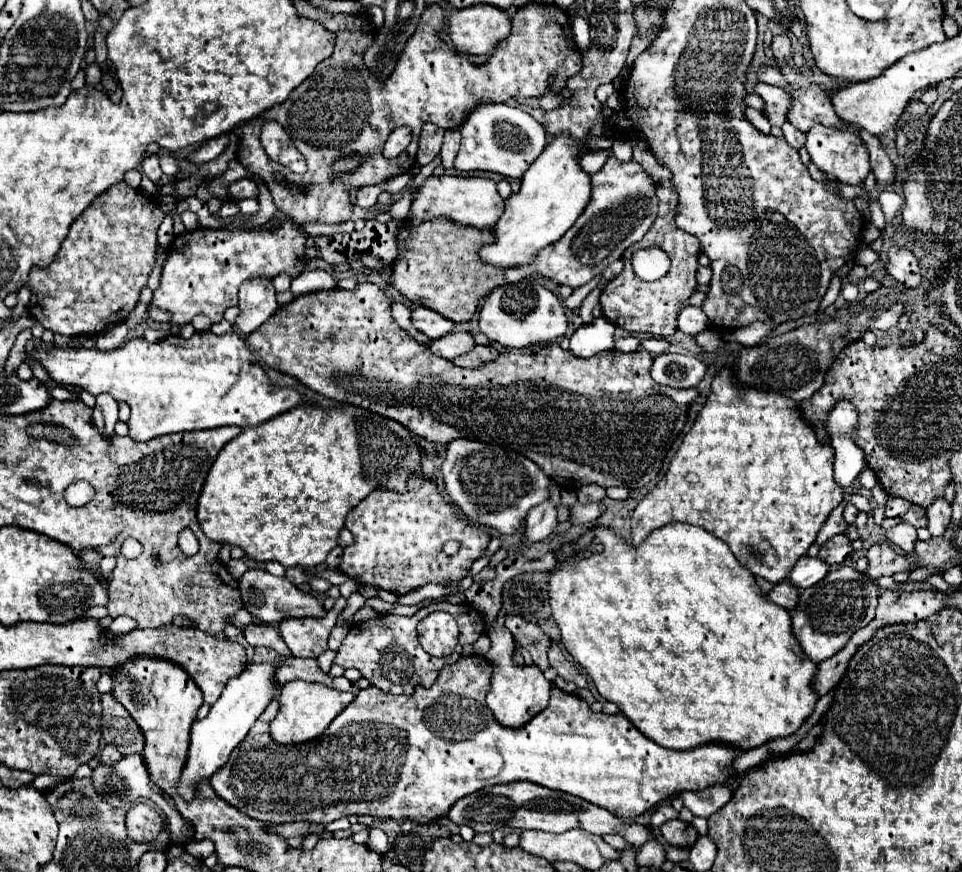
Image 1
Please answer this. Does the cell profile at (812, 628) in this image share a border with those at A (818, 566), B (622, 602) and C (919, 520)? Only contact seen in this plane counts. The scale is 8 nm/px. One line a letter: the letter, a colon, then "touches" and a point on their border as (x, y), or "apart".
A: touches (816, 583)
B: touches (798, 641)
C: apart

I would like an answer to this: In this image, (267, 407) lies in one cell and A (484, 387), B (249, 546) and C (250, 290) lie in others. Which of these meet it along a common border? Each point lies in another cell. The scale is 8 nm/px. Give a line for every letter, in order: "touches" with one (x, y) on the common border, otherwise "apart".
A: touches (253, 351)
B: touches (273, 417)
C: touches (239, 332)

